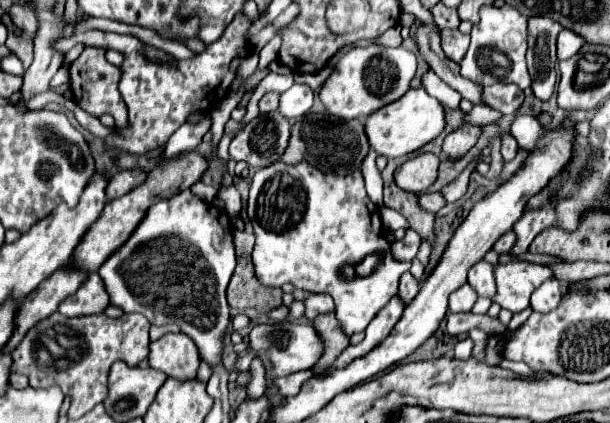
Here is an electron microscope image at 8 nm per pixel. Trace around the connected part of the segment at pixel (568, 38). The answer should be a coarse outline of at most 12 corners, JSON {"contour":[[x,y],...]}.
{"contour":[[562,29],[558,35],[558,59],[570,59],[584,39]]}

